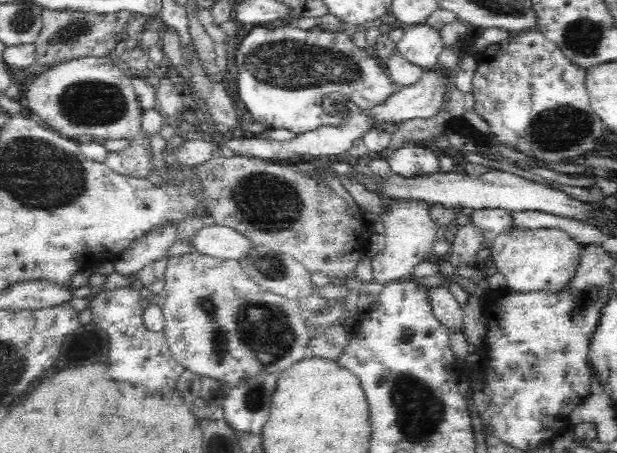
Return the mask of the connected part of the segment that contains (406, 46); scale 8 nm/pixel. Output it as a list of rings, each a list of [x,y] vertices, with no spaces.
[[[422,23],[406,28],[400,41],[395,43],[393,53],[403,61],[428,71],[439,66],[437,58],[442,50],[437,29]]]

